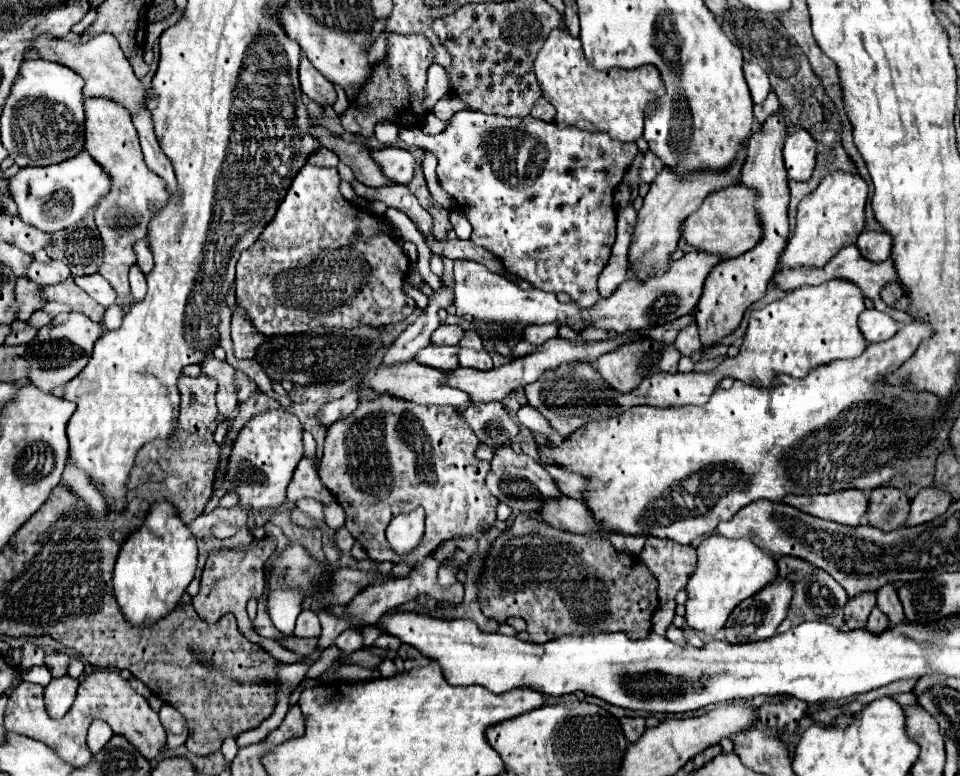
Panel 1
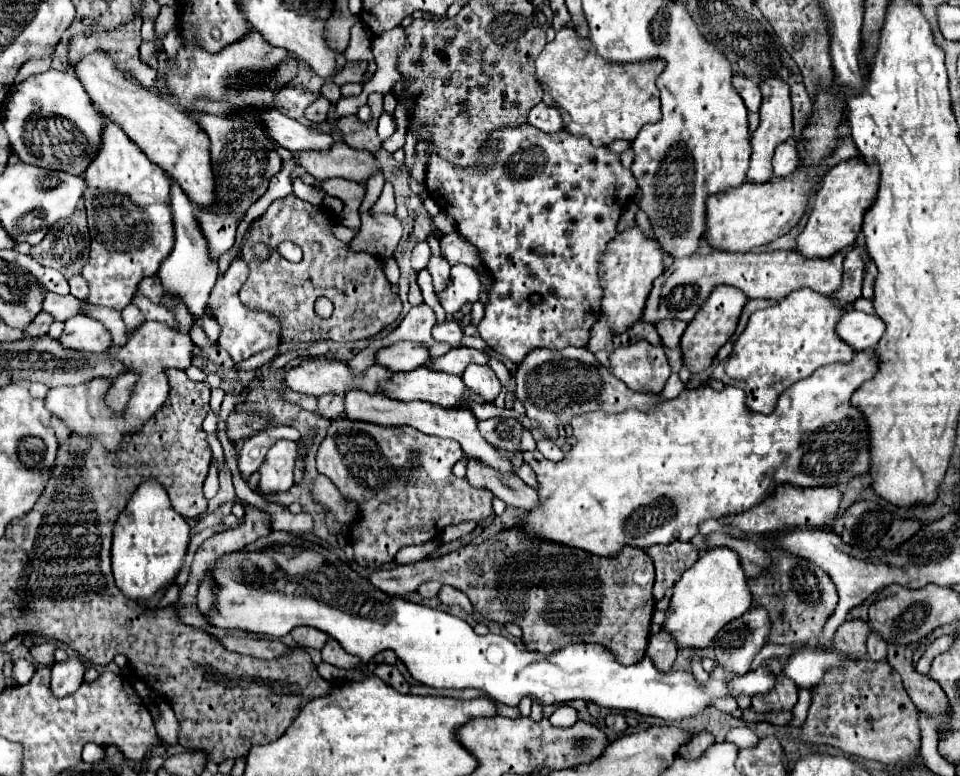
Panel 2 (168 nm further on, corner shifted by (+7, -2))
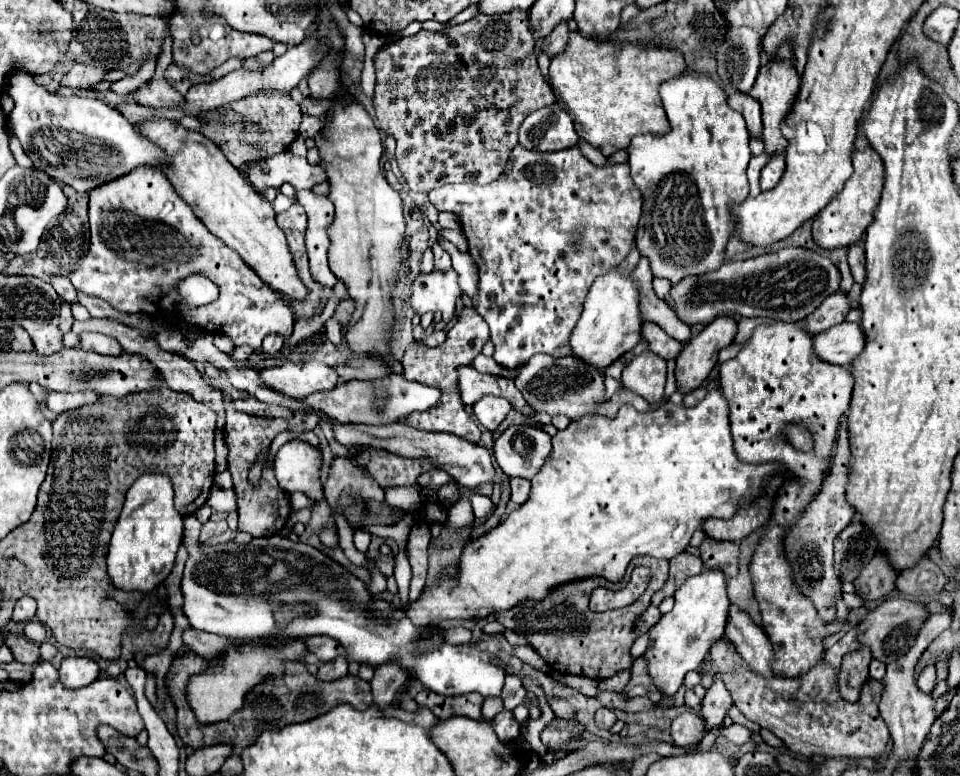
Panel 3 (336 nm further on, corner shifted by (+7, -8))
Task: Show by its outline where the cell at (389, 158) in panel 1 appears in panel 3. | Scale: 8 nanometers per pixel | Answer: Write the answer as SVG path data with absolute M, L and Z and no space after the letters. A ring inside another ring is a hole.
M283 150L267 160L261 160L257 168L249 172L249 182L255 190L277 188L283 182L291 182L295 190L313 188L319 182L327 182L327 170L321 164L309 164L307 158Z

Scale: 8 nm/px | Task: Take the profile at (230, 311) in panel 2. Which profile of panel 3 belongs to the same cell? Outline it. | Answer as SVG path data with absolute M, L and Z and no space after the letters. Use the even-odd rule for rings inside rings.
M137 166L135 170L109 180L89 192L89 228L91 228L91 246L81 266L69 274L73 286L87 294L107 300L113 308L127 314L147 314L153 320L177 320L177 314L183 314L197 328L213 334L225 334L235 346L249 346L253 352L261 350L261 342L267 334L279 334L287 338L293 332L293 312L271 296L271 288L237 256L233 248L223 244L213 236L193 210L183 202L183 198L173 190L167 176L153 166ZM191 272L207 272L211 280L219 286L219 298L213 304L207 304L197 310L185 310L179 304L175 284L189 276Z

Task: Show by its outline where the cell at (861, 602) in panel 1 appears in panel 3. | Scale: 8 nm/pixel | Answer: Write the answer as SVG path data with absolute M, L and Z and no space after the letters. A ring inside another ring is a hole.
M865 646L843 656L839 678L841 678L841 692L845 700L859 698L859 688L863 680L867 680L869 676L869 662L871 662L871 650Z

